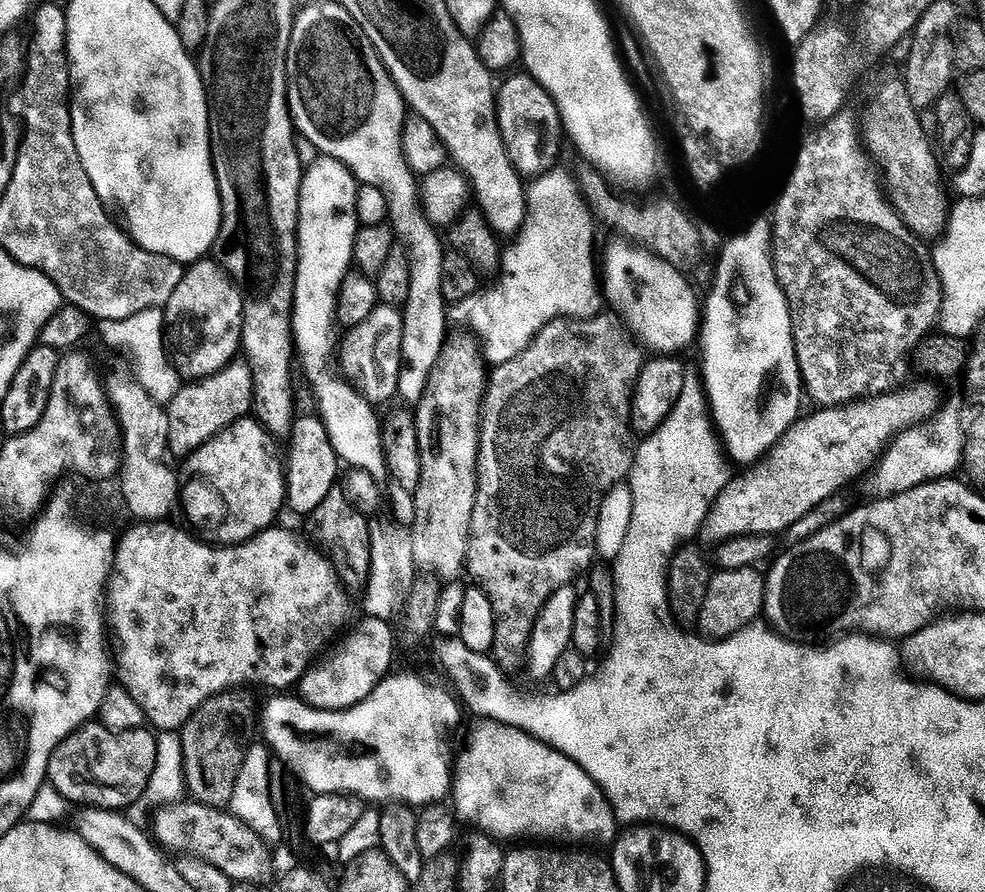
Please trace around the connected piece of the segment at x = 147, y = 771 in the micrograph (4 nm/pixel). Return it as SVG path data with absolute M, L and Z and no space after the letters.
M89 722L83 728L68 733L63 742L56 747L48 763L48 780L51 787L60 791L65 798L78 798L81 791L86 793L85 801L96 806L113 810L128 810L140 795L148 792L148 783L154 774L158 758L157 733L147 732L147 727L134 728L128 731L116 731L101 722Z

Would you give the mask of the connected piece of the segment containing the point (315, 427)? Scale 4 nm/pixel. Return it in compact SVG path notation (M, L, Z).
M299 417L291 429L292 450L286 468L286 504L291 510L302 516L313 515L336 486L336 476L340 459L327 433L324 423L319 417Z

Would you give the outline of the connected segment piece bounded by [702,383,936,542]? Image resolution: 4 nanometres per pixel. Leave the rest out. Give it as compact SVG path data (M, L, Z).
M914 384L901 388L899 392L887 392L871 400L858 400L842 408L820 408L813 416L805 415L797 420L763 460L743 471L746 473L737 480L736 477L729 479L720 497L713 502L708 519L702 525L703 531L708 531L709 538L715 542L734 536L771 537L772 532L787 533L794 522L811 515L821 507L823 500L844 487L852 475L871 469L881 459L898 431L917 423L929 413L928 407L936 400L935 390L928 384Z

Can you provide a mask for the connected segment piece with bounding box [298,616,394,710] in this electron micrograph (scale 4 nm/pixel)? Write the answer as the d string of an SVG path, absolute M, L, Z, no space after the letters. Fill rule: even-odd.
M372 616L365 617L363 621L360 628L366 632L368 638L366 648L358 646L348 654L342 650L322 666L311 667L300 680L299 693L309 706L319 710L350 709L369 697L387 675L392 662L392 644L394 648L394 632L392 636L391 623Z

